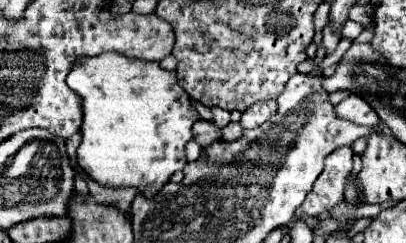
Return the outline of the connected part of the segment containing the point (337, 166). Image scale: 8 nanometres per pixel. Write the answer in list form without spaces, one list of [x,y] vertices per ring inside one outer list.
[[[338,147],[326,157],[324,171],[302,203],[302,211],[318,217],[344,201],[344,185],[352,171],[352,147]]]

